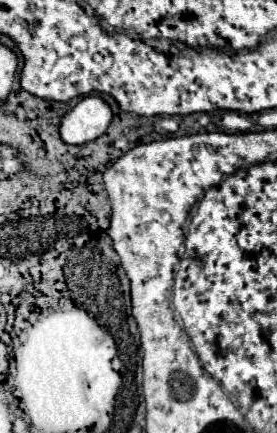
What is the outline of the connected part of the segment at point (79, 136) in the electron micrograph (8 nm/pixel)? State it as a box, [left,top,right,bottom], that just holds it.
[61,97,111,145]

